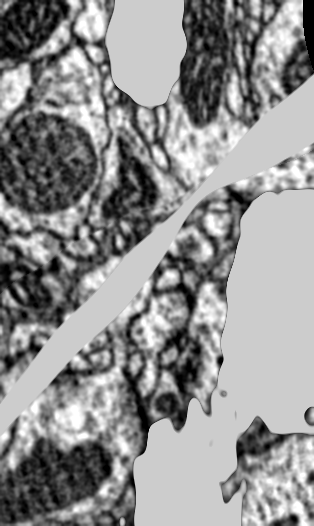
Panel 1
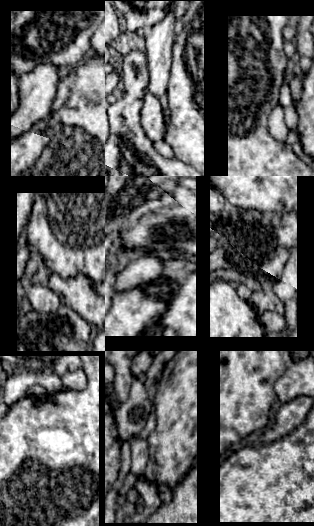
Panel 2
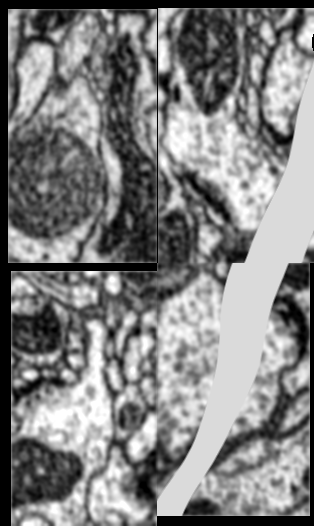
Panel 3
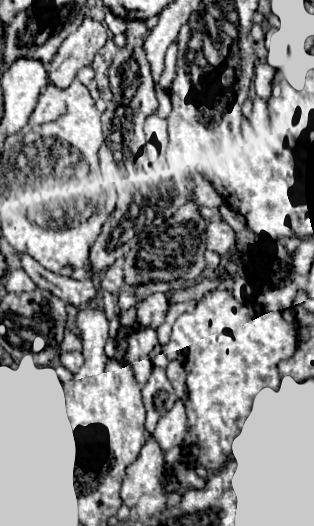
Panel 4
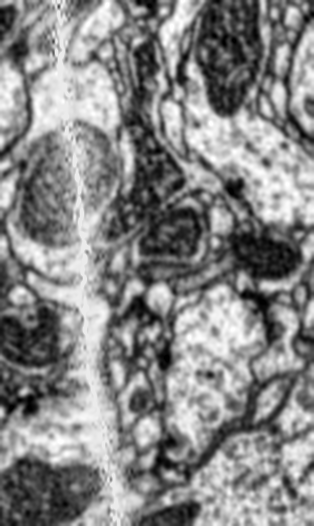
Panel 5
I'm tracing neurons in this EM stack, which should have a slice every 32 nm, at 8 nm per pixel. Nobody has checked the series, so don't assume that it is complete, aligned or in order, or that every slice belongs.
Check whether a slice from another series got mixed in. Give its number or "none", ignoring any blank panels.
none

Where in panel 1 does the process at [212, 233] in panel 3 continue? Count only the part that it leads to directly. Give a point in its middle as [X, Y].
[217, 224]

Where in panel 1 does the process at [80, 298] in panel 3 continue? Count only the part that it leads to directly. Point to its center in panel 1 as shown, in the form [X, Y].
[44, 248]

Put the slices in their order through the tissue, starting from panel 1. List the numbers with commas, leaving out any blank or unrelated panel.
1, 2, 5, 4, 3

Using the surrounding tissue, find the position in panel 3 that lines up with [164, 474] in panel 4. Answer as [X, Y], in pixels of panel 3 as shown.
[130, 492]

